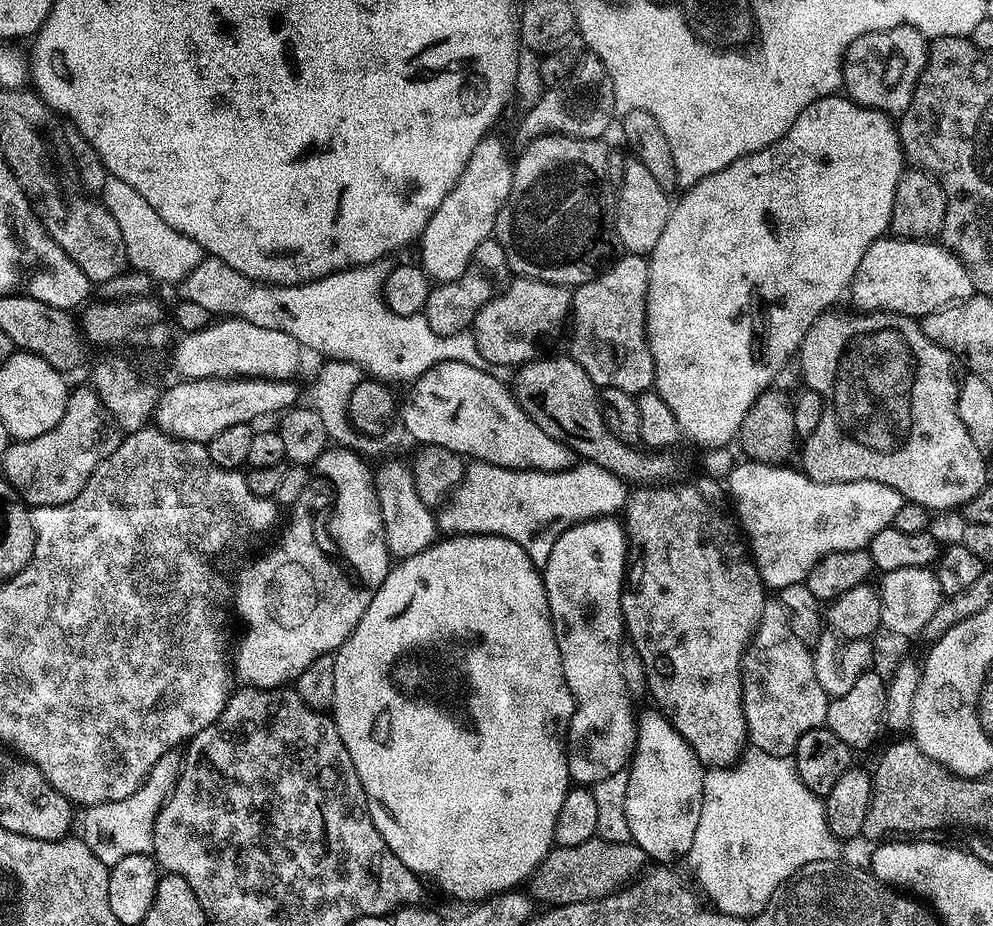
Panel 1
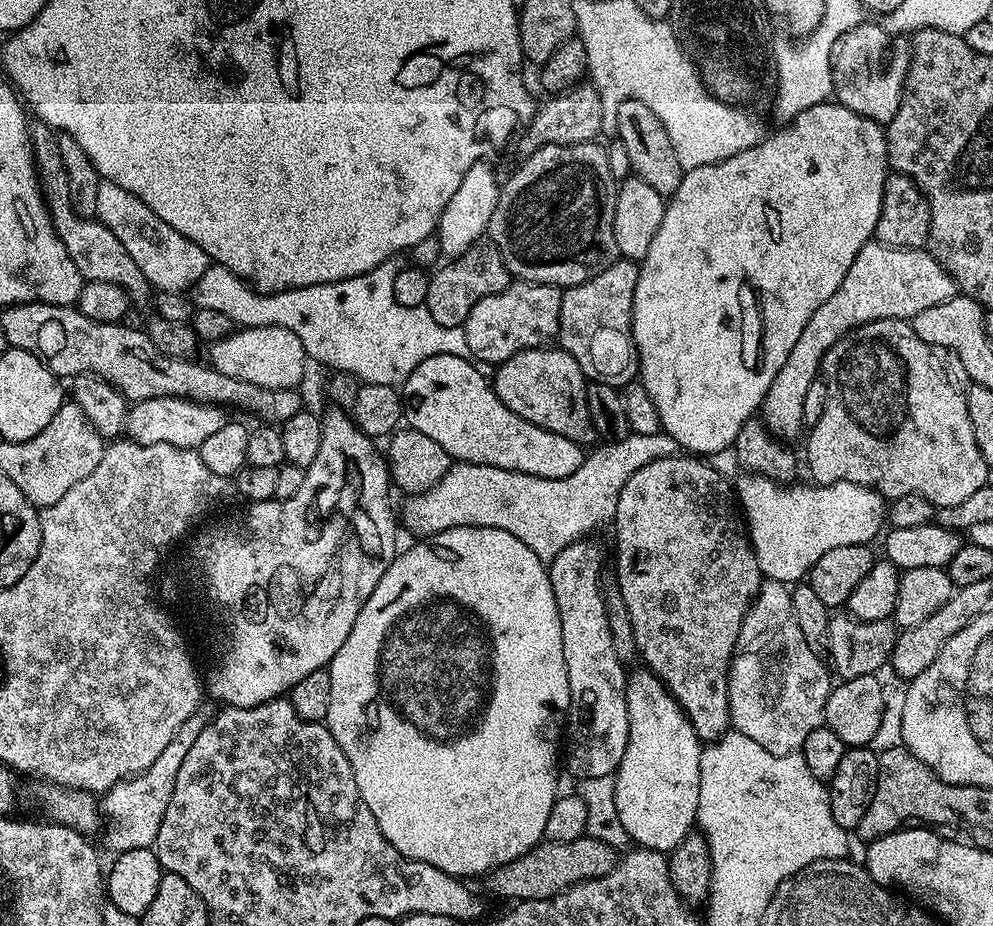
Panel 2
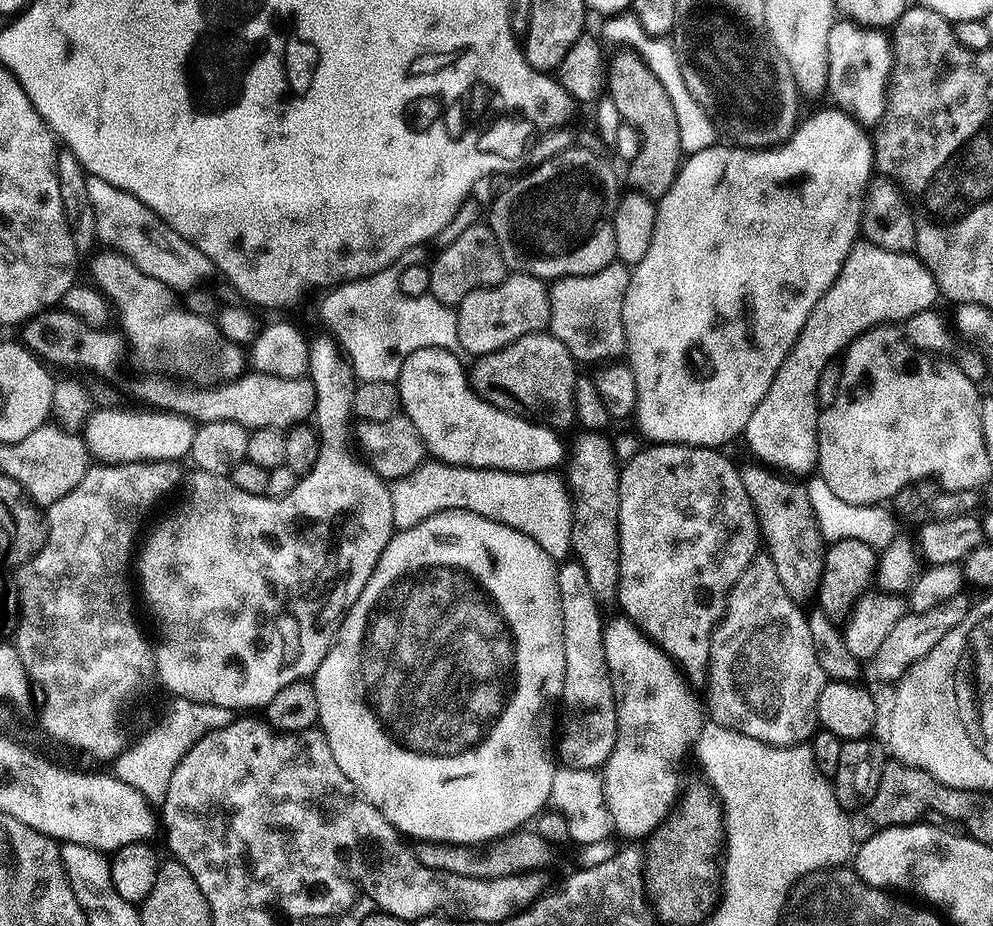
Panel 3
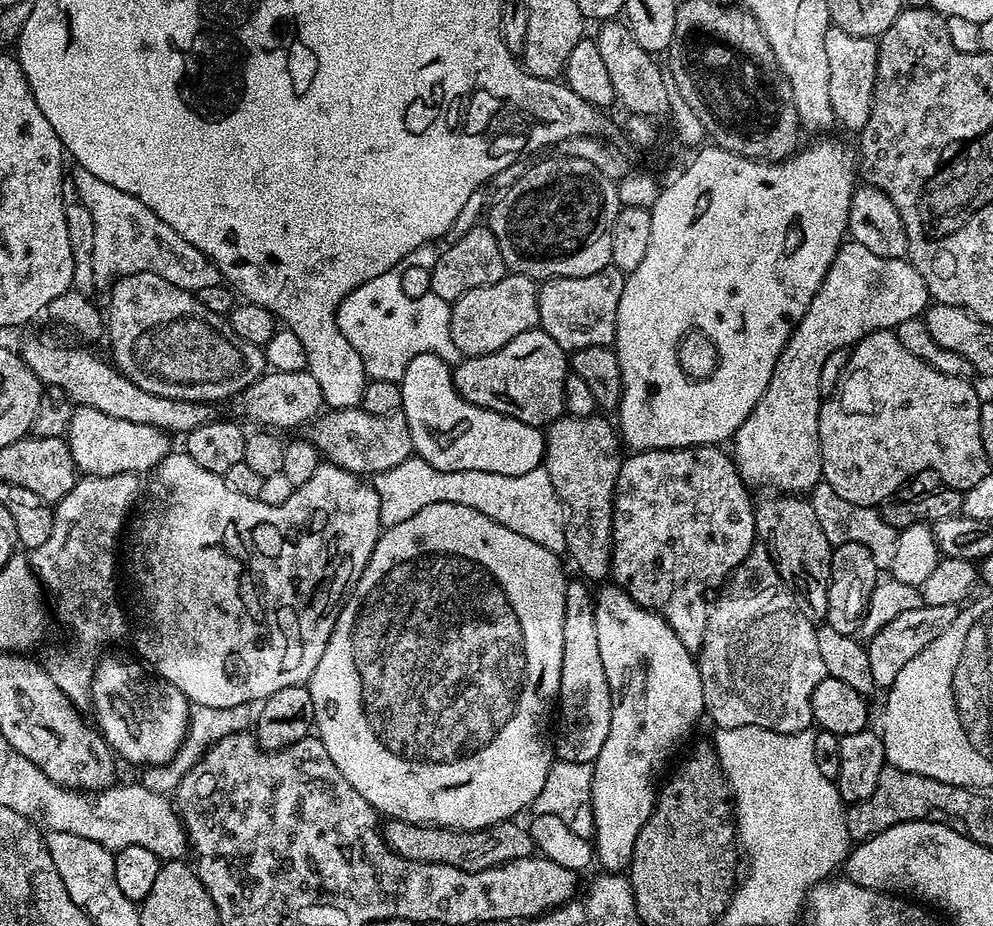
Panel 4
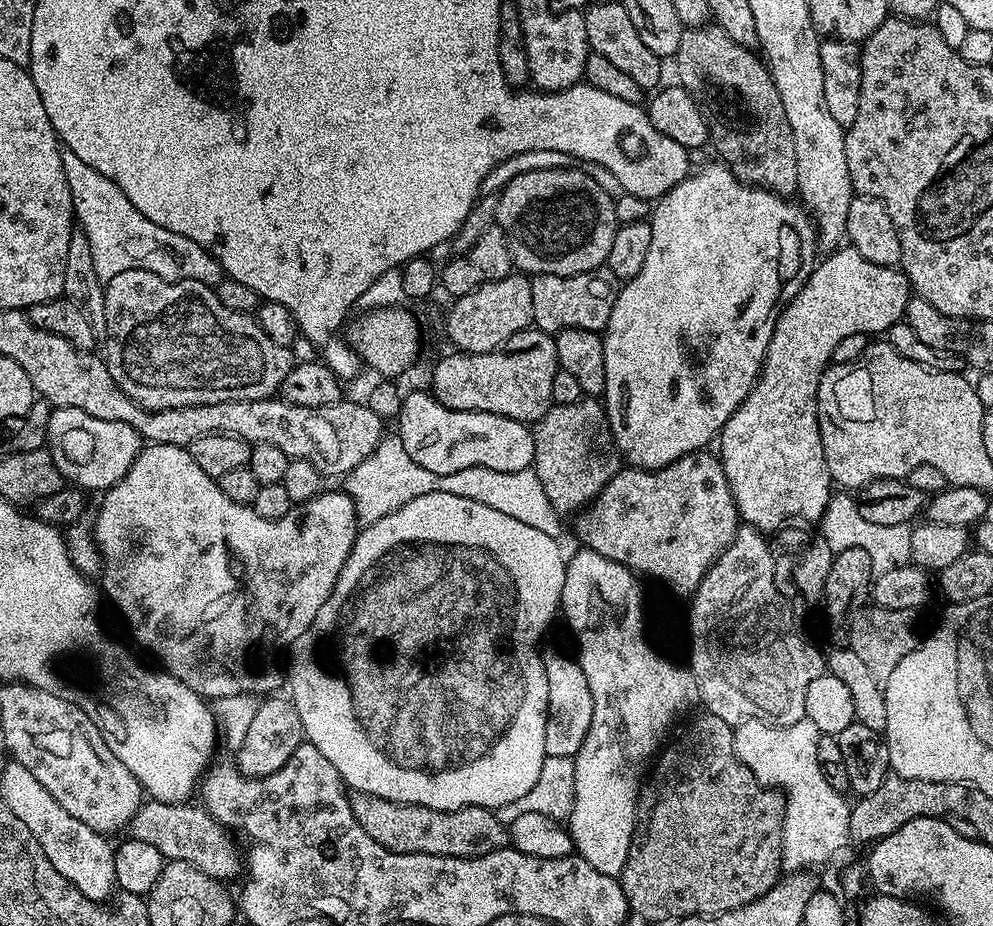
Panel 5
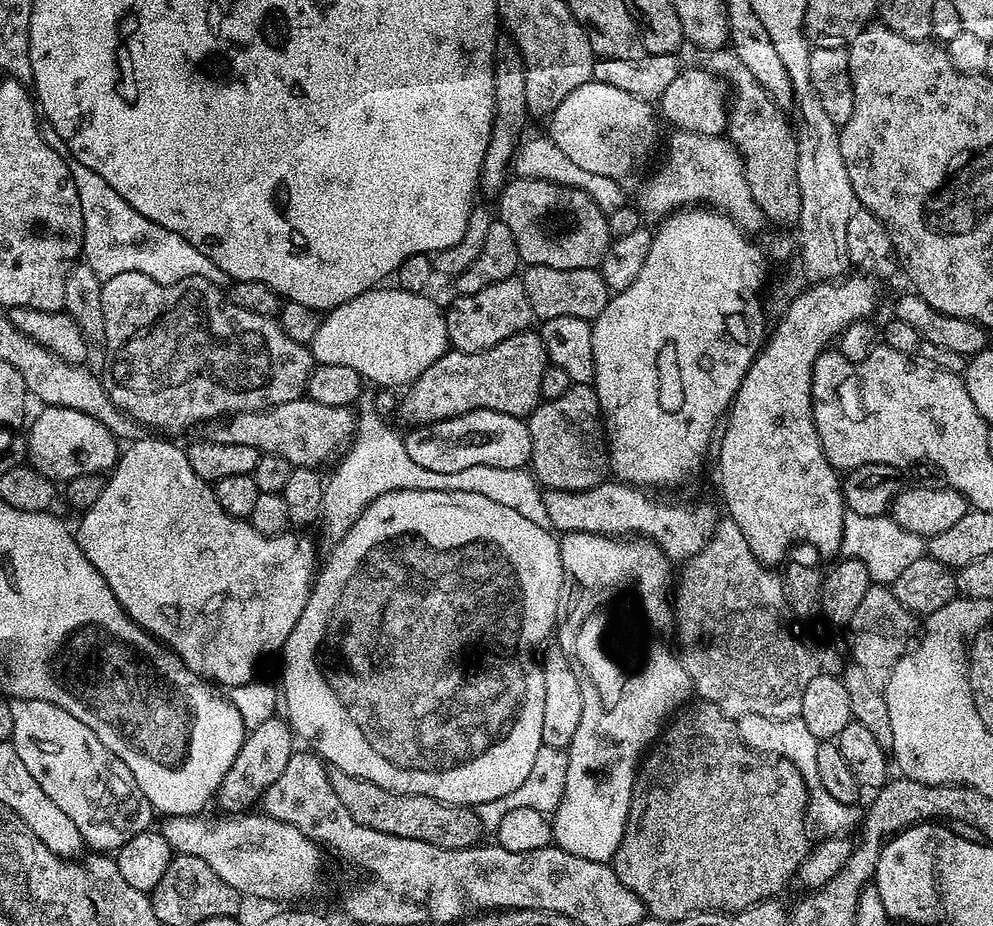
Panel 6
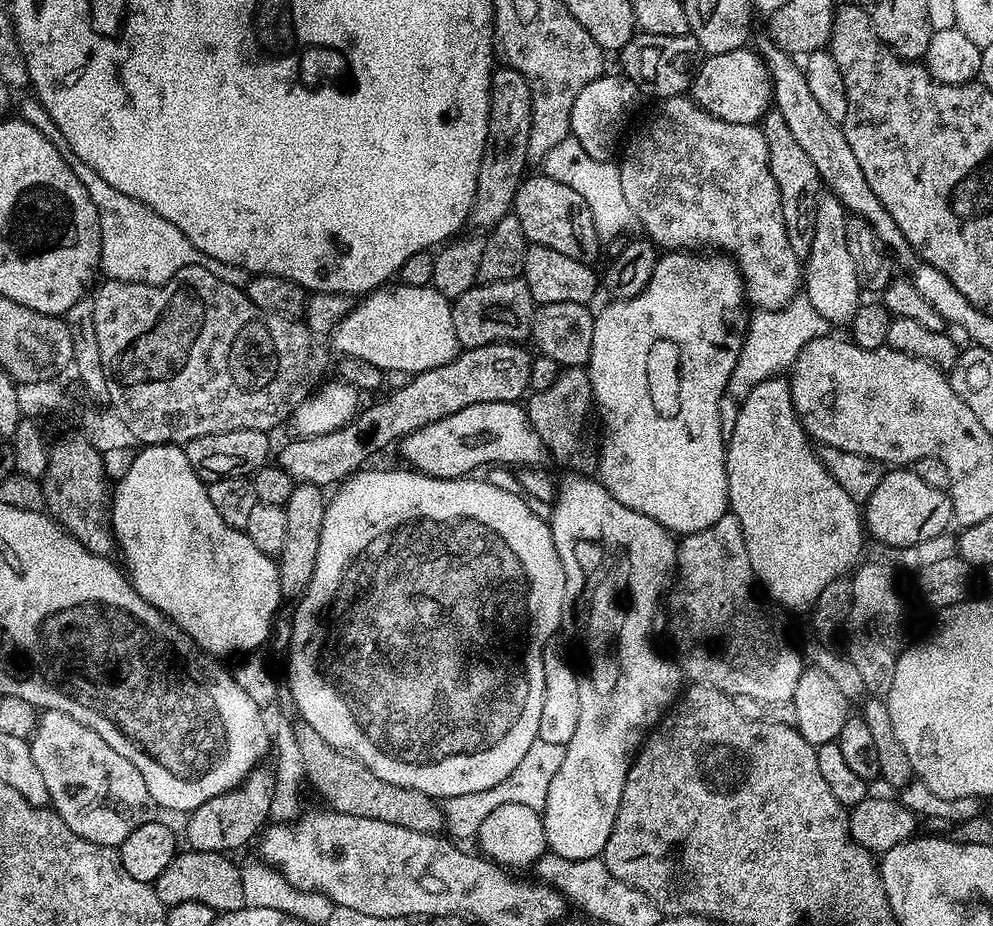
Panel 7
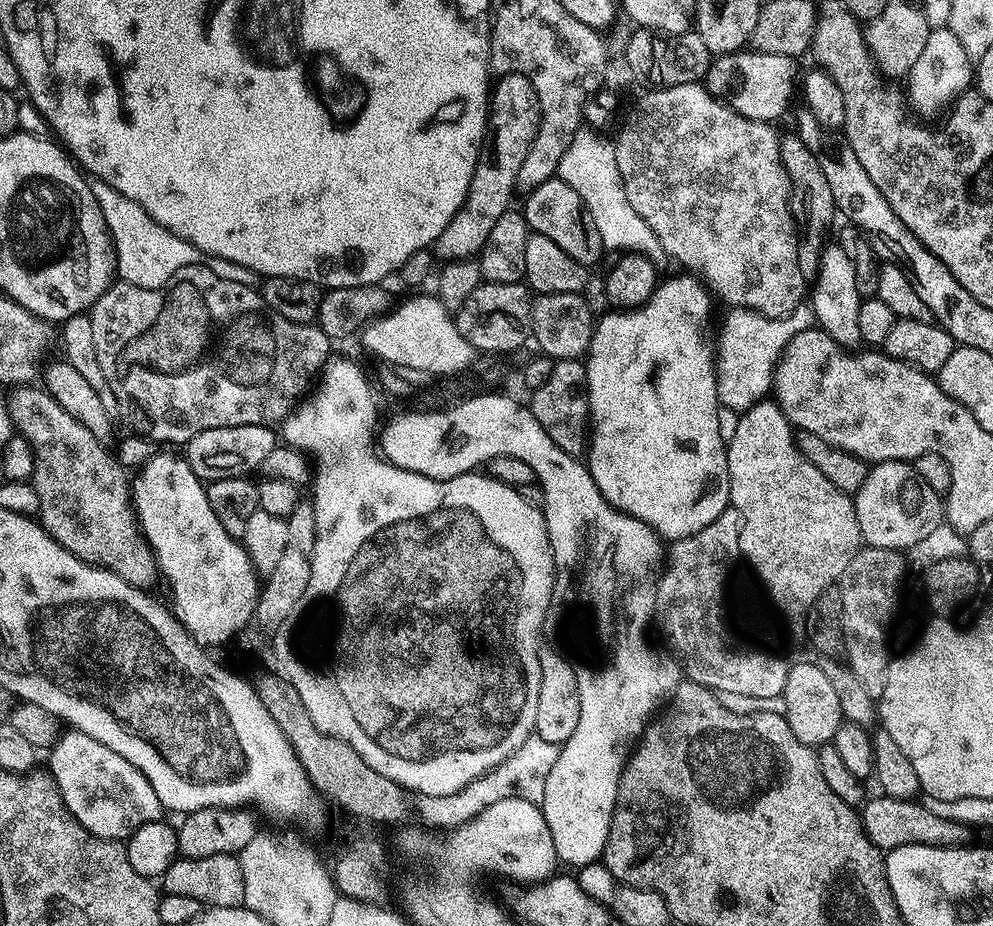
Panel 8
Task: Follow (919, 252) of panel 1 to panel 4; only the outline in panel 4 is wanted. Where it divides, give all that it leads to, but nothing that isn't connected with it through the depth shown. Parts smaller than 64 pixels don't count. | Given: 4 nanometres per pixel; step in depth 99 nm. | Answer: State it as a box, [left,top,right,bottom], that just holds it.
[730,239,929,494]

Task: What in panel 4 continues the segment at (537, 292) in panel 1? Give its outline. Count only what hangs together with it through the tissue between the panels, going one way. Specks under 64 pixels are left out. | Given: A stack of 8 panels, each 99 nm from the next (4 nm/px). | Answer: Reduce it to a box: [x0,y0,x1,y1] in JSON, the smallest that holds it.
[450,274,540,357]

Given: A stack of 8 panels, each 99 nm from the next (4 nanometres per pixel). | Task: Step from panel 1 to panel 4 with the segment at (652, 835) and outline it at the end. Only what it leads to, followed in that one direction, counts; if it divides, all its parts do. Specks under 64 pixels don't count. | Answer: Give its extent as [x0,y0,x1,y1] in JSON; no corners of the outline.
[592,586,705,874]

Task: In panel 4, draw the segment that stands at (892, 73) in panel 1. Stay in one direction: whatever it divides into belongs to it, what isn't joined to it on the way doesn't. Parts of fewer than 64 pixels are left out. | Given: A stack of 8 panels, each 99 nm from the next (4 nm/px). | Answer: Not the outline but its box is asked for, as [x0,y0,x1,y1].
[826,26,878,134]

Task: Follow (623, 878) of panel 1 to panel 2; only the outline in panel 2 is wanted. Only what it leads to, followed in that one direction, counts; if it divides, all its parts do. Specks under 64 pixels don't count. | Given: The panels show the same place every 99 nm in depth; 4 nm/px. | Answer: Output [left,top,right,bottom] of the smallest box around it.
[487,834,618,902]

